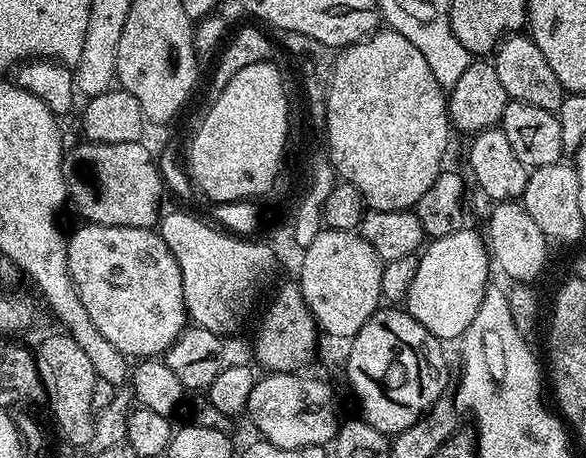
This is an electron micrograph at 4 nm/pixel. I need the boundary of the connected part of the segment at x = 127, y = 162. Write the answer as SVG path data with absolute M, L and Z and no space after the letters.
M90 141L82 143L73 149L73 154L67 157L67 184L69 187L68 200L82 213L86 222L94 225L118 225L119 227L139 227L153 229L158 224L161 209L161 191L163 182L158 162L154 154L149 154L145 143L119 142L105 144Z

